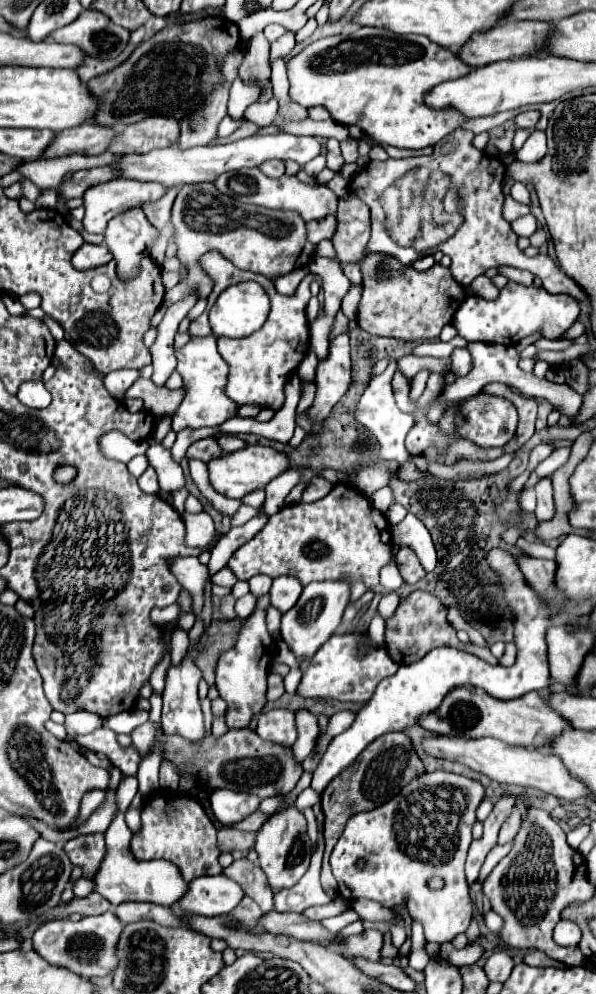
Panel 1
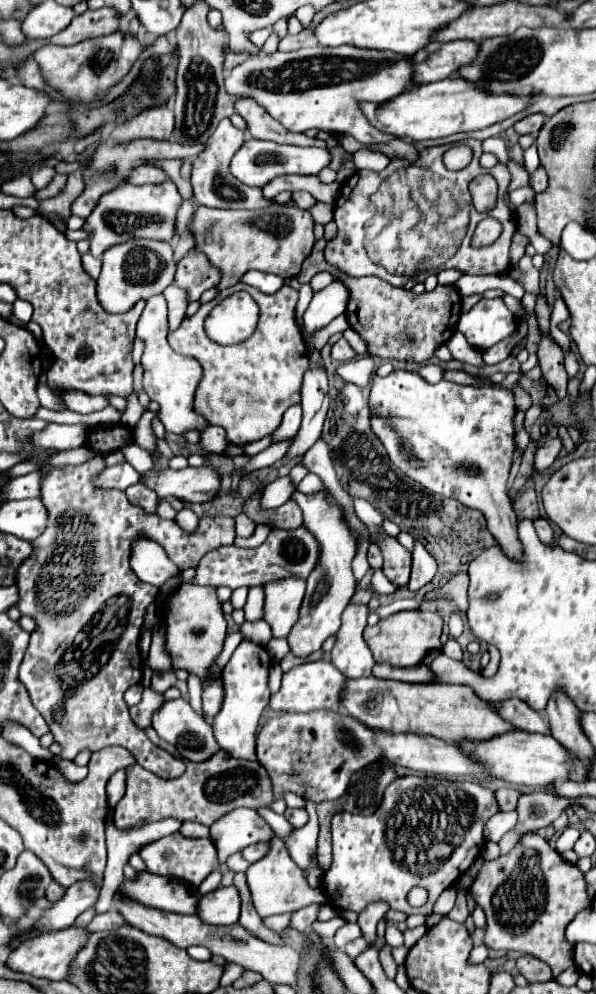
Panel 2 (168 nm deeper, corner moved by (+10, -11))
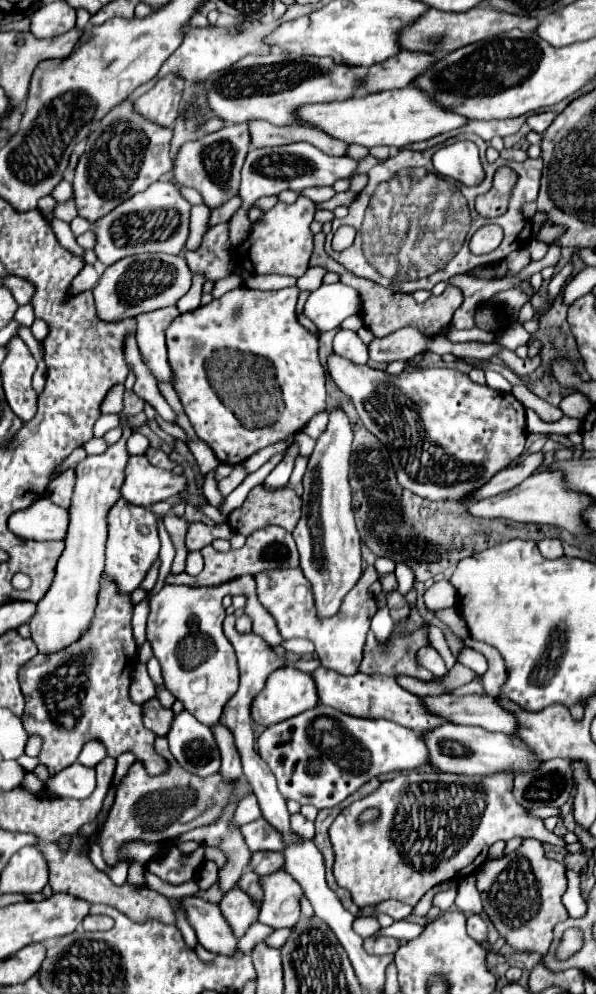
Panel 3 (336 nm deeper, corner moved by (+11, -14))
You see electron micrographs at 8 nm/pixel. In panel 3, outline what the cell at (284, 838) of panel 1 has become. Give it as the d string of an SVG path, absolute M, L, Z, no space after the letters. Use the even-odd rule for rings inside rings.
M283 868L261 876L261 888L263 888L263 902L259 910L259 922L273 926L273 928L285 928L285 926L295 926L297 920L301 918L301 886L289 872Z

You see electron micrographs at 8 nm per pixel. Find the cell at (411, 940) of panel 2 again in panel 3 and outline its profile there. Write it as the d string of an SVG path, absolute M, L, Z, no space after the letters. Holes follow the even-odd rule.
M399 920L393 922L389 928L381 928L379 932L375 932L373 936L393 936L393 938L405 938L405 940L413 940L423 932L423 926L411 922L411 920Z

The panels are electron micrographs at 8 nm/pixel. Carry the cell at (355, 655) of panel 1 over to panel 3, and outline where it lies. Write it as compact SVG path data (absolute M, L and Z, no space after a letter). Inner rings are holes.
M285 666L279 668L277 672L273 672L267 680L267 686L263 688L263 692L253 700L251 706L251 714L253 720L261 726L271 726L277 724L281 720L287 720L291 716L297 716L305 710L311 710L319 704L319 696L317 696L317 686L313 686L313 676L309 672L297 670L293 666Z

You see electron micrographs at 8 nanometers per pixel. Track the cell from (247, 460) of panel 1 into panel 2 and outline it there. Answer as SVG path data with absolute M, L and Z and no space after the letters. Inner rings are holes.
M186 467L180 471L148 471L140 481L156 491L160 499L178 497L186 503L206 503L218 495L220 477L212 467Z

